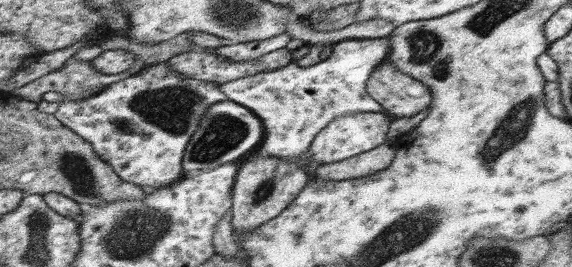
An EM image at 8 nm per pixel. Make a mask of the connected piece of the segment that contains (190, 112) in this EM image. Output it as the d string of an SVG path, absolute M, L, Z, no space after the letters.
M166 62L156 63L141 70L137 75L123 79L105 88L100 94L83 101L66 100L60 93L51 92L42 101L60 103L55 113L69 129L79 133L92 142L94 150L107 161L120 178L140 185L148 185L159 189L170 186L176 180L184 179L188 171L184 171L184 152L189 139L197 131L203 115L210 105L229 100L220 85L215 82L199 81L185 77L179 71L173 71Z

